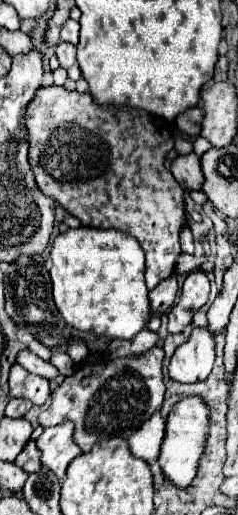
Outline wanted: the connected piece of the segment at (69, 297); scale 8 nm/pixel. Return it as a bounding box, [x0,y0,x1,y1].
[51,227,151,341]

